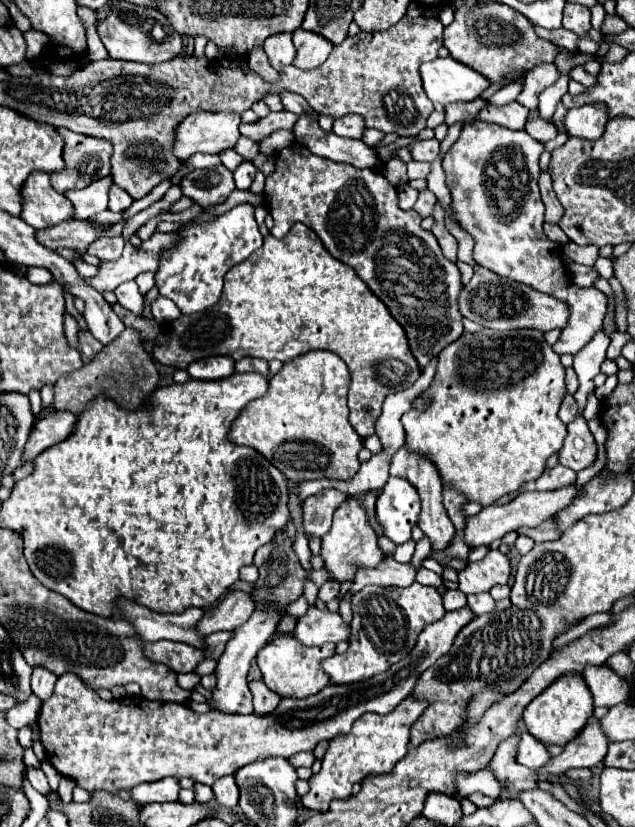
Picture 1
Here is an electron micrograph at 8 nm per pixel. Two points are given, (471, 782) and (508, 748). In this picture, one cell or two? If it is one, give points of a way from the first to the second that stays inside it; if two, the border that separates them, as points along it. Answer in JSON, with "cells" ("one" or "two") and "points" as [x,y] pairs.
{"cells":"two","points":[[489,764],[489,767],[493,770],[493,773],[495,773],[497,779],[501,782],[501,785],[504,787],[505,792],[501,795],[501,800]]}

